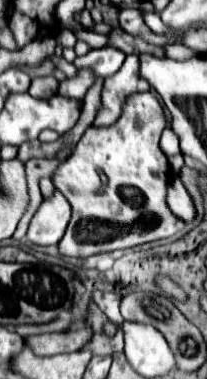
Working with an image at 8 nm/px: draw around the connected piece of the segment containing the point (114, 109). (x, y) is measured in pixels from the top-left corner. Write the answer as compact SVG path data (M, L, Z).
M136 54L126 56L122 68L106 78L104 82L104 104L100 108L100 114L94 120L94 126L108 126L116 122L116 118L122 112L122 104L126 96L134 92L144 92L150 90L150 84L138 76L140 72L140 60Z

